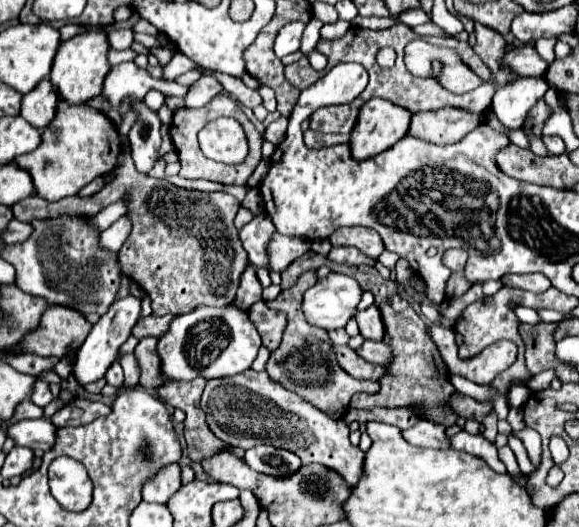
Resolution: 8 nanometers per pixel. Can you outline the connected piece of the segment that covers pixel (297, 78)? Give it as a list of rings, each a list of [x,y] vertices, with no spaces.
[[[307,54],[299,60],[299,62],[293,62],[289,66],[285,66],[285,78],[295,86],[295,88],[307,88],[311,86],[313,82],[317,82],[321,78],[323,72],[317,72],[311,68],[309,64],[309,58]]]

